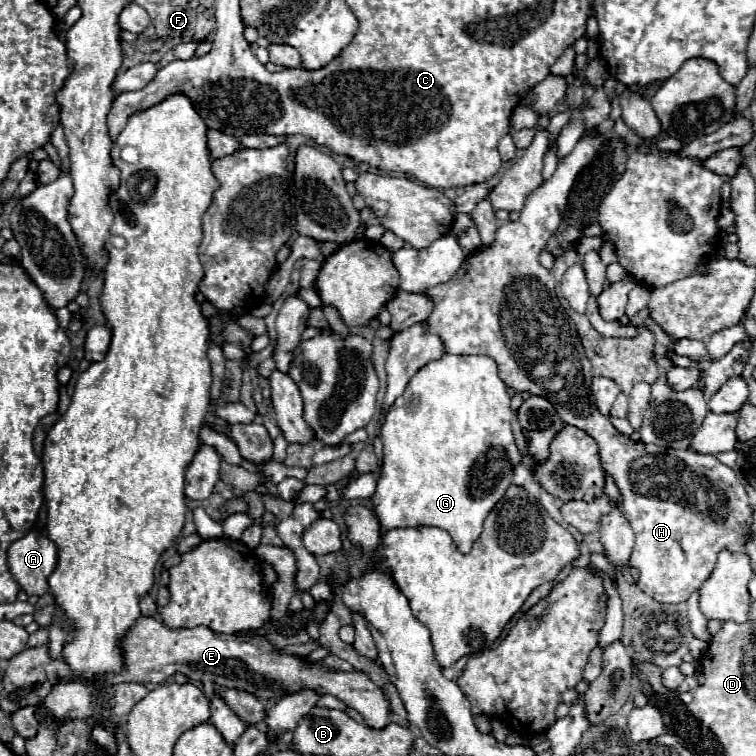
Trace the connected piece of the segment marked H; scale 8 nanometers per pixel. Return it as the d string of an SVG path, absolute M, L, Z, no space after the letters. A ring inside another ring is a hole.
M597 133L579 139L579 143L575 145L575 149L573 149L567 157L563 157L563 161L559 163L557 171L555 171L547 181L543 181L543 185L537 187L537 189L525 199L525 207L523 207L523 211L521 211L521 217L519 217L517 221L509 221L509 223L505 223L505 225L501 225L501 227L497 229L493 245L481 247L479 251L471 253L471 255L465 259L465 263L461 265L461 269L453 275L451 281L441 283L441 285L435 285L435 287L431 287L429 291L425 291L425 295L429 295L429 299L433 299L433 311L431 311L431 315L429 315L429 319L427 319L425 323L427 323L427 331L433 331L433 333L443 341L445 353L453 353L453 355L489 355L489 357L493 357L493 359L497 361L497 365L499 365L499 377L503 379L505 385L513 387L513 389L519 391L519 393L527 391L527 393L531 393L531 395L541 395L541 397L549 399L549 401L553 403L555 411L559 413L559 417L561 417L563 423L573 425L573 427L577 427L577 429L583 429L585 433L589 433L589 435L597 441L597 445L599 445L599 455L601 455L601 465L603 465L605 473L611 475L613 481L615 481L615 485L619 487L619 493L621 493L621 509L625 511L625 519L629 519L629 525L631 525L631 529L633 529L633 533L635 533L635 547L633 547L633 553L631 553L631 561L629 561L629 563L631 563L631 567L637 567L637 571L639 571L637 587L639 587L643 593L647 593L651 599L659 601L659 603L683 603L683 601L687 601L689 595L691 595L693 591L697 591L697 589L701 587L701 583L709 577L709 573L711 573L713 567L715 567L717 553L719 553L721 549L729 549L729 551L743 551L743 549L745 549L745 541L747 541L747 535L749 535L749 523L751 523L751 507L749 507L749 499L747 499L745 487L743 487L743 483L739 481L739 477L735 475L735 471L733 471L731 467L719 463L713 455L701 455L701 453L693 453L693 451L677 451L677 449L667 449L667 447L657 447L657 445L651 445L651 453L645 451L645 445L643 445L643 451L641 451L641 443L637 443L637 441L633 441L633 439L629 439L629 437L623 437L623 435L611 425L611 421L597 411L597 407L595 407L595 403L593 403L593 395L591 395L591 381L593 381L591 363L589 363L589 359L585 357L585 349L583 349L583 345L581 345L581 341L579 341L575 323L571 323L569 315L567 315L565 309L559 305L559 299L557 299L557 293L555 293L555 277L549 273L549 269L545 269L545 267L539 263L539 255L541 255L541 251L545 251L549 237L553 237L553 235L557 233L557 229L559 229L559 225L561 225L561 221L563 221L563 217L565 217L563 213L565 213L565 207L567 207L571 189L573 189L573 185L575 185L575 181L577 181L577 175L579 175L589 163L593 163L593 159L597 159L597 151L601 151L601 143L605 143L605 137L601 137L601 135L597 135Z

